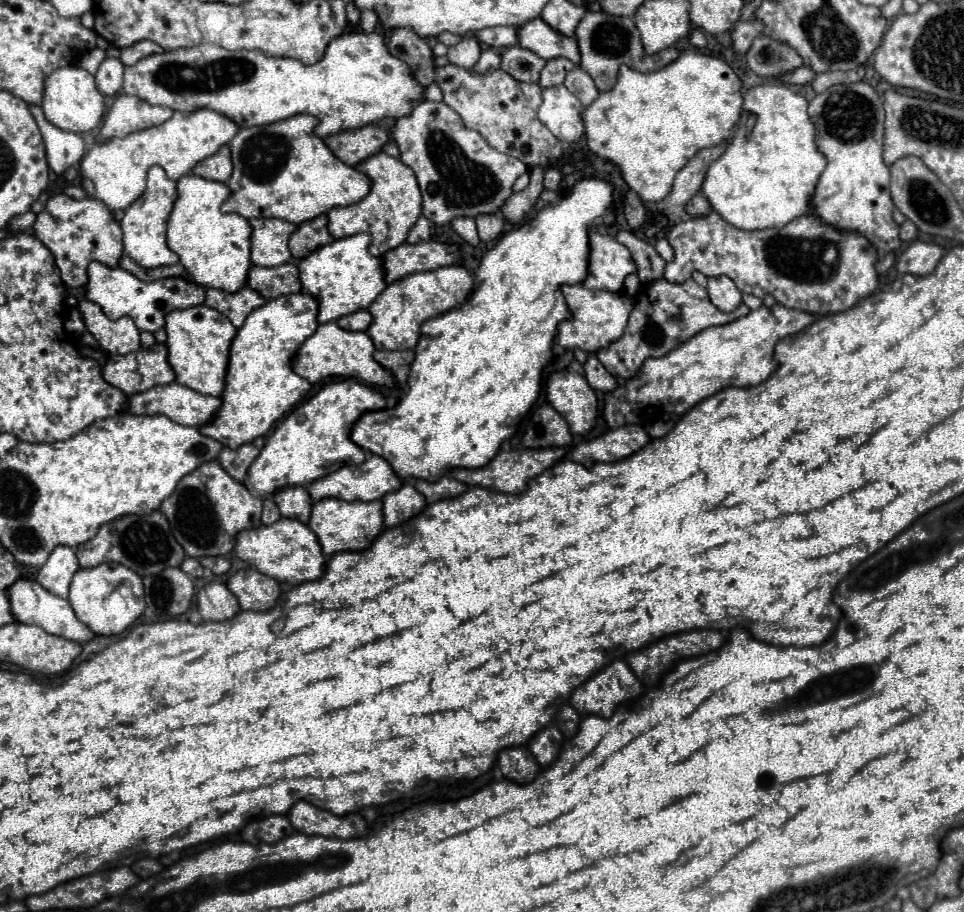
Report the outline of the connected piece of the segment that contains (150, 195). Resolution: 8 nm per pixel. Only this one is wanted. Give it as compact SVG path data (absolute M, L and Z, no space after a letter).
M152 166L146 178L146 190L138 200L134 200L120 220L120 228L124 232L124 252L142 268L158 268L172 266L178 262L178 256L166 246L166 222L176 198L176 182L168 180L160 166Z

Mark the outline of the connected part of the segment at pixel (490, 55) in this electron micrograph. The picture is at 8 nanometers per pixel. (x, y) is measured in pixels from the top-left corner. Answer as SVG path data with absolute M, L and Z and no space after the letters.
M486 48L486 50L482 52L478 64L474 66L474 70L478 70L478 72L482 74L482 72L486 72L486 70L490 70L490 68L498 68L498 66L500 66L500 56L498 56L496 52L492 52L490 48Z

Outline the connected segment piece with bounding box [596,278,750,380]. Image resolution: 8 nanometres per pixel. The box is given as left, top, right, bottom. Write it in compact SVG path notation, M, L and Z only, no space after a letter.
M692 278L684 284L672 284L668 280L654 280L650 284L644 284L636 296L634 308L628 318L628 326L624 334L614 340L610 346L596 352L596 358L604 364L604 368L616 376L616 378L632 378L638 374L642 362L650 356L664 356L678 344L686 342L700 330L730 324L742 316L746 316L750 310L746 304L740 304L734 312L720 312L710 300L708 292L698 286Z

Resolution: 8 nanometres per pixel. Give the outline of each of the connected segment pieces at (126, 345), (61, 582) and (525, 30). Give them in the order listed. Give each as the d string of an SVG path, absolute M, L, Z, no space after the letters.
M80 300L78 310L86 324L86 330L96 338L102 350L110 354L130 354L140 348L140 332L130 316L120 320L110 320L104 312L90 300Z
M56 546L46 564L36 574L36 582L40 582L40 586L48 592L66 598L70 580L78 568L76 550L70 546Z
M536 18L530 20L528 24L520 26L520 46L536 52L544 60L552 58L568 58L574 64L580 64L580 52L576 48L576 38L574 36L560 36L560 32L552 32L544 20Z

